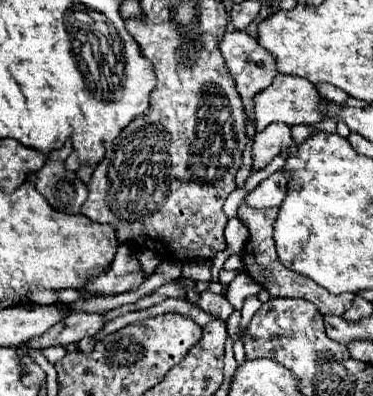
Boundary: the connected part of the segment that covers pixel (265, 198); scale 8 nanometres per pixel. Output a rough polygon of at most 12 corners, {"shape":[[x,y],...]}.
{"shape":[[276,171],[244,201],[266,209],[280,205],[288,191],[288,173]]}

